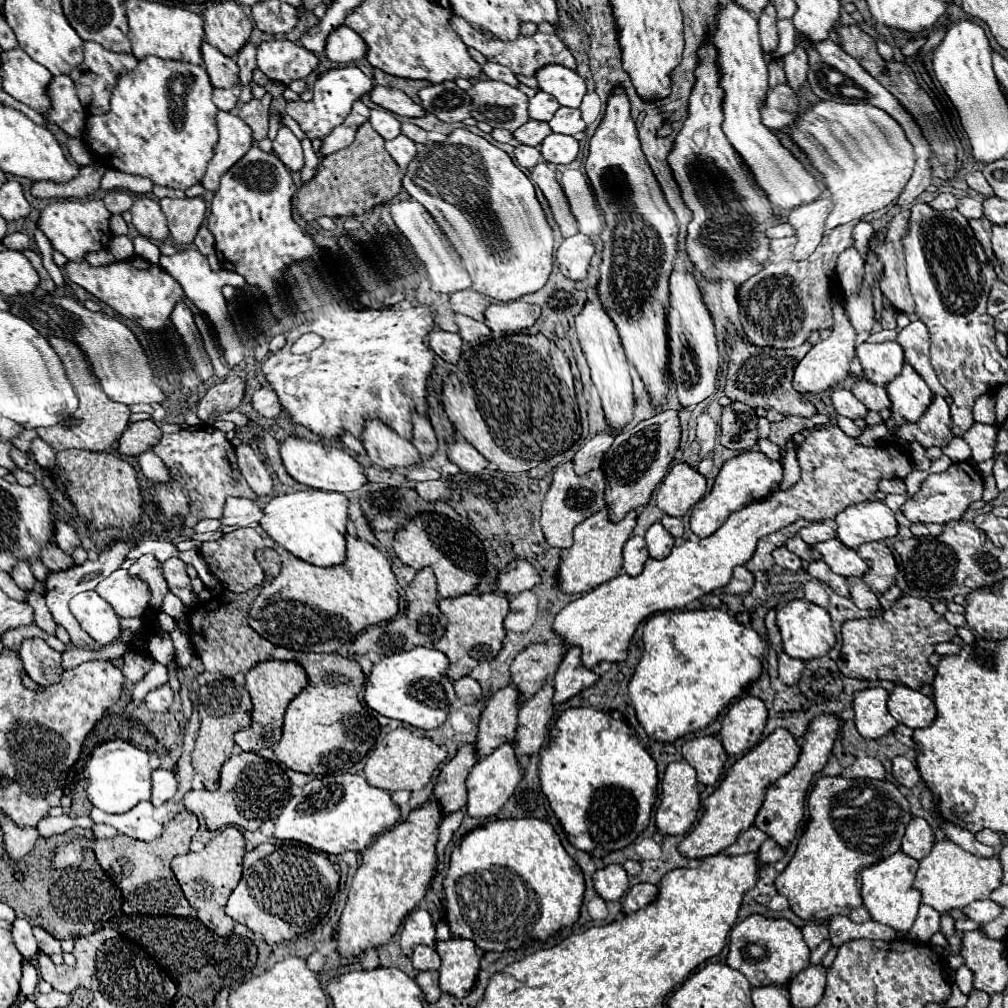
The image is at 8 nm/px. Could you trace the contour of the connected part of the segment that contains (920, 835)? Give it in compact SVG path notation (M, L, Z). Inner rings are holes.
M913 818L907 826L907 832L903 836L903 846L901 850L909 856L913 856L915 860L925 858L931 848L933 848L933 828L927 824L925 818Z

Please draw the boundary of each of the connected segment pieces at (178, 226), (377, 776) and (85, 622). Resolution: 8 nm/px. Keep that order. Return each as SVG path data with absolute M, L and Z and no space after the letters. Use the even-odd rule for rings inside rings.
M163 198L159 200L161 210L167 218L171 238L179 246L187 246L195 240L199 226L205 220L205 200L203 198Z
M398 727L397 730L391 730L382 741L375 745L374 750L367 754L363 771L367 782L375 788L383 788L389 792L395 792L395 790L415 792L427 786L433 772L439 768L441 762L445 762L445 758L447 758L445 750L441 750L429 738L415 736L409 730Z
M81 592L71 598L69 608L73 616L79 620L81 628L99 644L111 644L119 636L119 620L109 606L97 592Z

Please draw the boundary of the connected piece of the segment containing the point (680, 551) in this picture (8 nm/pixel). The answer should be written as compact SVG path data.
M819 426L807 432L803 444L797 448L797 460L801 466L801 478L797 484L793 484L789 490L775 490L763 500L753 500L751 504L743 506L741 510L733 512L727 522L709 538L703 540L683 540L677 542L671 550L671 554L663 560L649 558L645 562L645 568L639 576L627 576L621 574L591 592L583 594L581 598L569 602L553 622L553 630L563 636L563 640L569 646L581 646L583 654L581 660L587 668L593 668L595 664L607 660L607 662L621 662L627 658L627 648L631 642L633 632L637 630L639 622L649 618L651 614L665 612L665 610L683 610L691 600L697 600L717 588L723 588L729 584L733 576L735 566L743 566L749 562L749 558L755 554L759 538L777 532L779 528L785 528L797 520L809 520L809 522L825 522L825 520L835 520L835 516L845 510L851 504L871 500L873 494L879 490L877 482L883 478L905 478L911 470L911 456L895 446L895 444L883 444L883 446L863 446L859 444L857 438L849 438L843 434L841 428L837 426Z

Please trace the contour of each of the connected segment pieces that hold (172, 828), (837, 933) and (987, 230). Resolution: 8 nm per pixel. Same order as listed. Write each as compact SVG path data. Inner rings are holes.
M191 812L177 814L163 826L163 834L155 842L141 842L123 834L109 840L95 840L91 844L101 868L117 882L123 892L123 910L127 914L169 914L169 916L195 916L183 890L169 866L171 858L189 852L189 842L197 832L197 816Z
M833 916L829 920L829 926L831 926L831 940L833 944L843 944L847 940L855 940L855 938L861 938L861 924L853 924L847 916Z
M977 218L977 220L969 220L969 224L971 224L977 240L981 242L983 250L987 252L987 256L991 260L993 258L993 250L991 250L991 222L987 218Z

